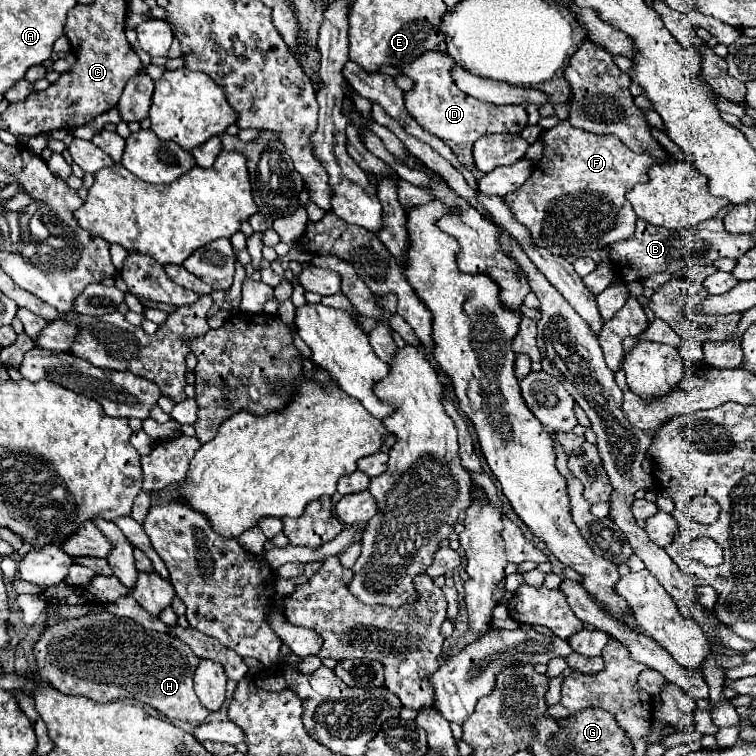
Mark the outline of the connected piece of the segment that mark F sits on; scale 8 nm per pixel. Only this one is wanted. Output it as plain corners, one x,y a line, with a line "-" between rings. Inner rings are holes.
562,121
554,129
544,131
544,157
538,163
534,163
528,181
514,193
504,197
504,203
510,207
514,219
530,231
534,245
548,249
552,255
580,255
584,251
602,249
616,241
628,239
634,233
636,215
630,203
626,203
624,195
636,183
644,183
648,179
646,169
650,169
650,165
654,163
654,157
646,153
636,155
630,149
626,149
624,143
618,143
610,135
600,137
572,127
570,121

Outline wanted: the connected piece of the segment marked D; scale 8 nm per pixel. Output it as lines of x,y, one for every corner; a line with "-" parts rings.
428,51
414,63
402,67
404,75
408,75
416,83
416,87
406,93
406,109
424,129
452,143
472,145
484,135
520,133
528,125
528,115
522,105
490,105
458,91
458,87
454,87
454,81
450,79
450,63
454,63
450,55
444,55
440,51

